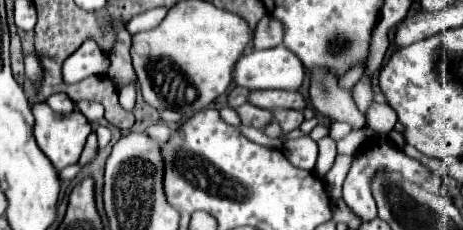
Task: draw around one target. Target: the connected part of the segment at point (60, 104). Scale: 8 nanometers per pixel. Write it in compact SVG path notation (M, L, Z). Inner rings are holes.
M57 93L50 96L46 103L56 112L64 113L74 110L74 102L65 93Z

